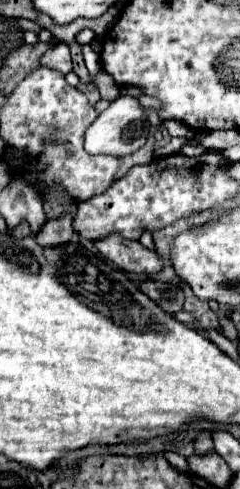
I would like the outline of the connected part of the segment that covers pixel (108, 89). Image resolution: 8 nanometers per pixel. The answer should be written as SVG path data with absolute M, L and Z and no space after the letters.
M101 71L99 79L97 79L97 87L99 87L101 99L107 99L107 101L113 101L113 99L117 99L117 97L121 95L119 85L117 85L105 71Z

